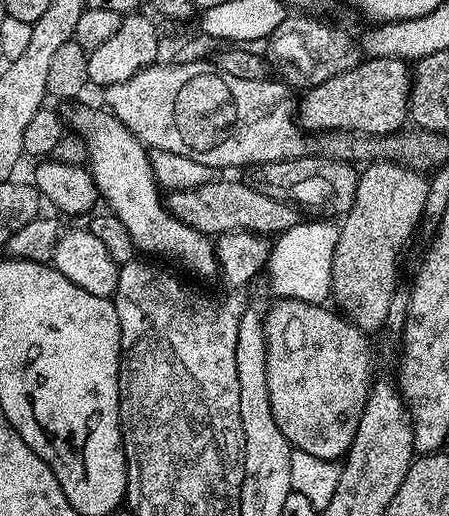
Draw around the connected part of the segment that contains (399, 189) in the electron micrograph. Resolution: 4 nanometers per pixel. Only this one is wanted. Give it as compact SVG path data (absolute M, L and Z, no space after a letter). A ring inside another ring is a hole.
M375 160L362 167L355 203L351 205L339 226L337 252L333 252L331 281L334 301L343 302L347 309L346 317L361 330L374 332L379 325L382 327L387 321L389 304L397 294L395 277L399 274L399 253L402 252L403 245L410 240L411 233L418 228L419 221L423 218L423 209L427 206L427 197L431 194L431 186L423 174L426 173L394 160Z

